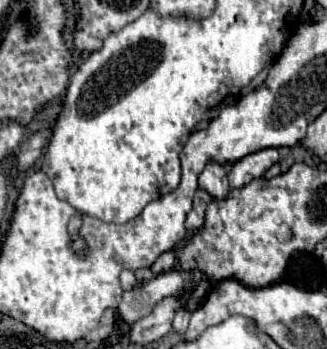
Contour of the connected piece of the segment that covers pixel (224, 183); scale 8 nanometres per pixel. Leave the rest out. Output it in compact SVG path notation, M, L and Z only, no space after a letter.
M210 162L204 168L204 172L200 174L198 182L212 198L228 198L228 194L230 194L226 170L224 170L224 166L220 166L216 162Z

